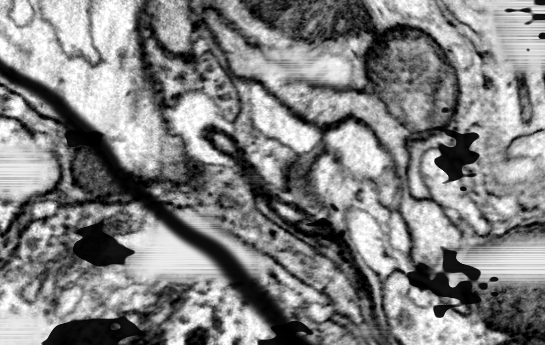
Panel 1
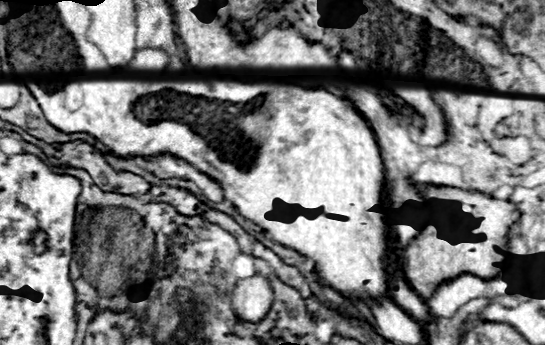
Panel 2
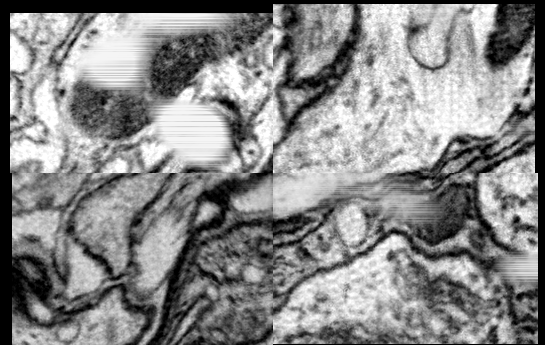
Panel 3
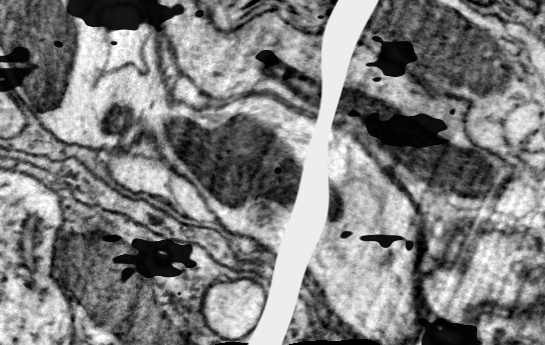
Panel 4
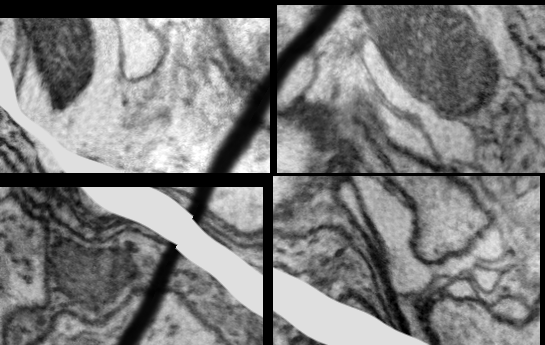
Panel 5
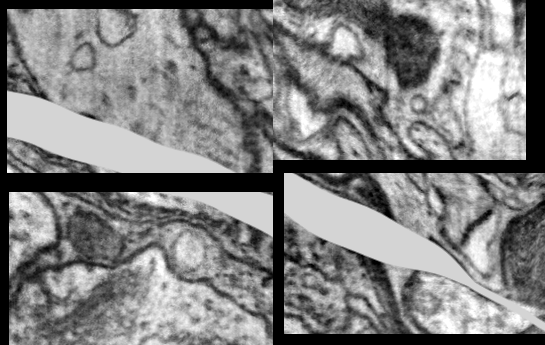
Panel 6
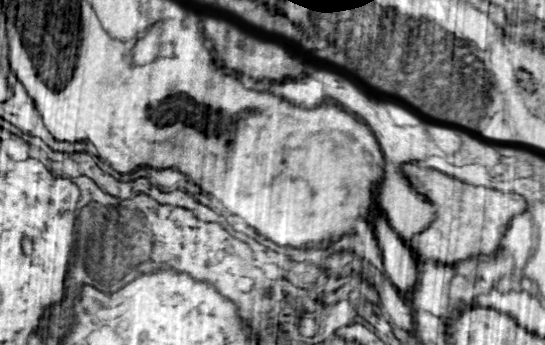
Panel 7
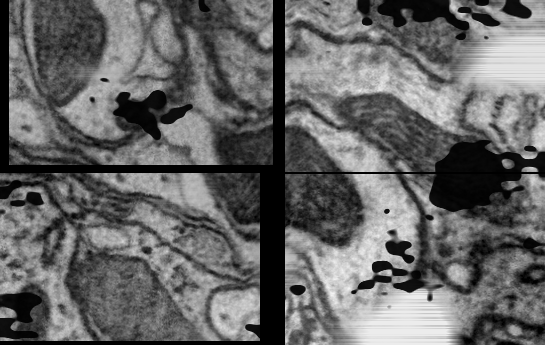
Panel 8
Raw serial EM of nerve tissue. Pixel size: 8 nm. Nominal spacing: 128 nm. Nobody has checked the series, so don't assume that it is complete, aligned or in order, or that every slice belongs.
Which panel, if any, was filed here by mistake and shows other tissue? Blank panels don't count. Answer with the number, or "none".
none

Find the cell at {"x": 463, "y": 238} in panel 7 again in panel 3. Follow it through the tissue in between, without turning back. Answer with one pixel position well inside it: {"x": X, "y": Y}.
{"x": 102, "y": 223}

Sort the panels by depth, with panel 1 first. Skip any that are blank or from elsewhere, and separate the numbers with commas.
1, 6, 3, 5, 7, 2, 4, 8

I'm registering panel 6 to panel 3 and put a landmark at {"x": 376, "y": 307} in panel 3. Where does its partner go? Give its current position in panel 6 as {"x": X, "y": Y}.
{"x": 165, "y": 337}

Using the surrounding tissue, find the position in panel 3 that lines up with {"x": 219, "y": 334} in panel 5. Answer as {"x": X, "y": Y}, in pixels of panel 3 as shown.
{"x": 278, "y": 317}

